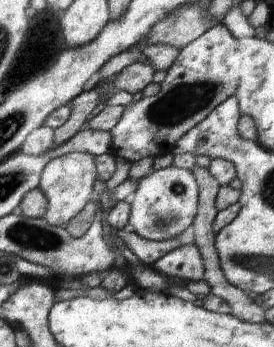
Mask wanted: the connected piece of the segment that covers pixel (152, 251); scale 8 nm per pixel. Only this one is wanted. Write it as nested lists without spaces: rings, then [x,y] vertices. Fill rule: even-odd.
[[[129,229],[117,230],[116,239],[124,241],[126,247],[128,247],[128,249],[130,249],[146,267],[152,266],[157,259],[164,257],[164,255],[168,255],[170,251],[182,247],[179,238],[161,242],[152,241],[138,237],[136,233]]]

